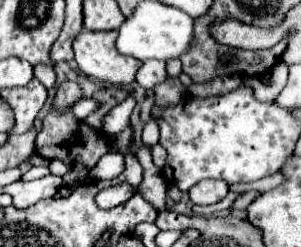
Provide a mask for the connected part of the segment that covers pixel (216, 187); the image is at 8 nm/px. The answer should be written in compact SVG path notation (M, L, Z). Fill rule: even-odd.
M222 180L198 182L198 186L190 188L190 200L194 204L214 204L220 202L226 194L228 194L228 186Z

